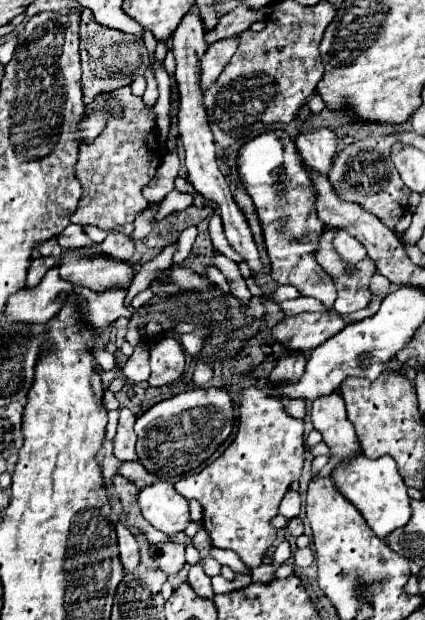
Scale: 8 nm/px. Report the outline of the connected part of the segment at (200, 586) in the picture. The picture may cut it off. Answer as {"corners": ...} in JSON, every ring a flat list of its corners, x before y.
{"corners":[[196,562,196,564,190,566,188,582,190,582,190,586,198,592,198,596,204,596,204,598,212,598,212,596,214,596,212,586,210,586,210,576,204,572,202,562]]}

